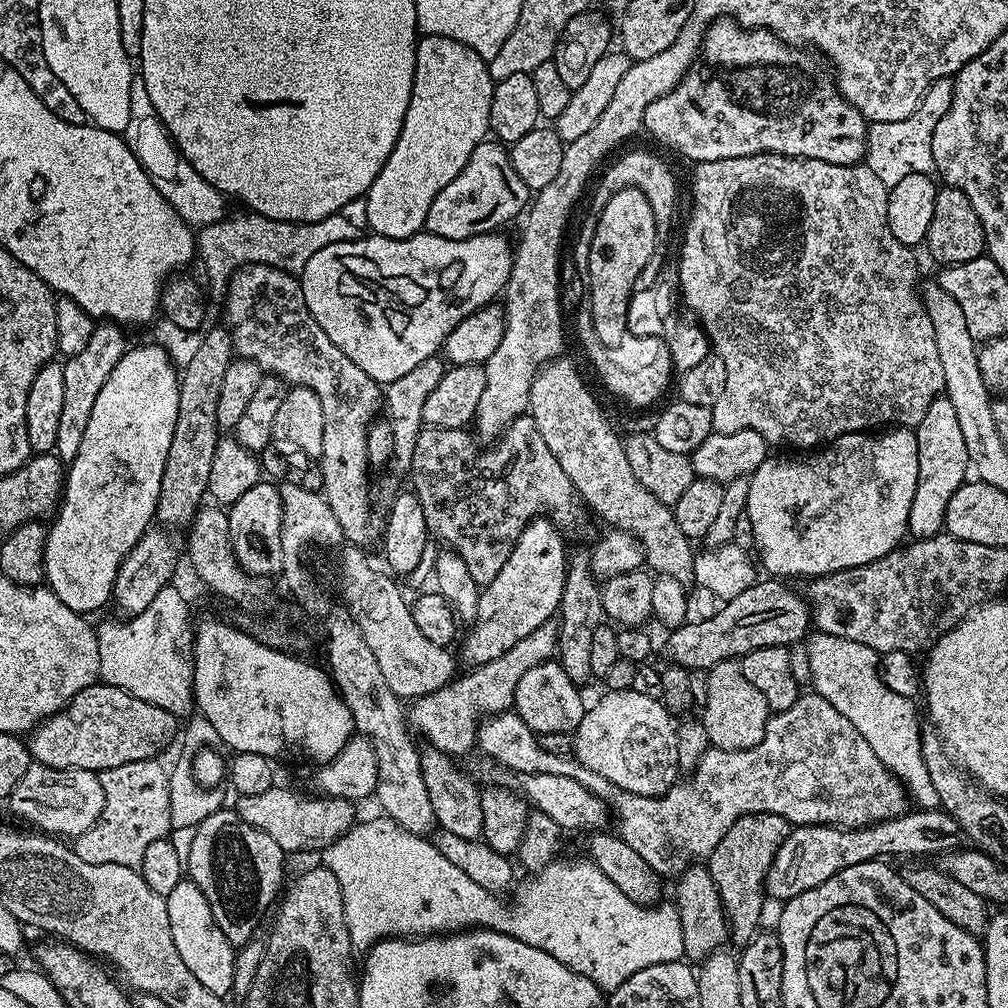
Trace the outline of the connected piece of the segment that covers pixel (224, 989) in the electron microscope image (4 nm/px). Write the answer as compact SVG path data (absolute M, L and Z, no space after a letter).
M182 878L166 897L166 914L170 914L170 934L174 938L174 946L178 946L178 954L182 954L182 962L186 962L190 974L194 974L194 978L198 978L210 994L227 997L234 982L236 952L226 934L222 934L218 922L214 922L206 894L198 890L192 879Z

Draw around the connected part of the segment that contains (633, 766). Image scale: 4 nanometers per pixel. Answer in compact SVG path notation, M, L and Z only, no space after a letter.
M631 690L627 692L609 691L596 705L589 707L572 736L574 758L594 774L606 778L624 792L639 796L663 796L678 780L676 759L676 727L673 717L660 700L648 698Z

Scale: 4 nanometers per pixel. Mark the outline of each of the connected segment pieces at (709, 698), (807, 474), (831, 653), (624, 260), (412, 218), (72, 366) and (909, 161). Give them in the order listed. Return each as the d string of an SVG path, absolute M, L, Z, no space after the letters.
M735 660L718 662L718 666L707 669L708 681L704 684L704 715L702 721L711 747L727 752L746 750L758 746L766 734L768 717L766 698L742 674Z
M893 427L891 430L880 430L873 434L871 431L866 432L851 432L850 434L846 434L845 436L838 437L833 443L827 445L823 450L813 451L811 454L800 454L800 456L795 460L795 455L788 454L788 457L784 456L776 456L773 455L771 458L766 459L762 462L762 466L758 466L758 470L754 470L752 475L748 477L748 485L750 486L750 494L748 495L748 506L747 506L747 514L750 518L750 523L754 530L754 538L756 539L755 551L757 553L760 552L760 560L759 563L762 565L764 563L765 573L771 574L776 578L788 578L784 576L804 576L803 578L811 578L813 576L825 576L826 574L830 574L831 572L841 572L842 570L846 570L847 568L857 568L858 566L862 566L863 564L869 564L870 562L874 562L878 558L882 558L886 554L890 554L894 551L895 548L901 547L902 541L905 539L907 530L908 530L908 518L910 516L910 502L914 500L914 486L918 486L918 438L916 437L915 431L910 428L897 428Z
M818 631L807 637L807 644L808 672L816 687L813 689L826 698L838 714L850 718L854 730L870 742L870 750L874 750L881 762L899 777L911 799L915 803L917 800L921 809L935 809L940 799L922 758L922 727L916 717L916 708L909 697L896 694L884 685L878 653L862 642L850 642L850 638L838 638Z
M623 188L606 202L597 227L599 235L592 251L592 296L586 305L593 314L594 329L600 332L600 340L604 340L604 344L616 344L620 332L627 330L627 310L638 284L636 279L656 252L654 210L650 210L646 194L637 188Z
M421 35L417 39L412 97L398 142L364 196L368 228L375 235L405 240L424 228L434 198L458 178L470 154L489 135L493 87L488 61L474 54L470 46L445 36Z
M100 322L92 329L92 337L82 354L74 354L63 361L64 377L62 378L62 415L58 418L58 442L54 452L61 461L70 462L78 454L78 446L82 446L82 434L86 434L86 426L90 423L90 410L94 410L94 402L98 402L98 393L106 386L106 378L110 378L110 370L118 366L120 359L130 347L130 341L124 337L119 323Z
M943 76L935 80L926 90L920 105L910 114L910 118L902 118L902 122L878 122L868 124L866 141L866 163L878 178L886 185L902 182L902 178L910 174L932 174L936 172L936 163L932 153L934 126L942 122L946 110L950 110L950 102L954 98L954 83Z

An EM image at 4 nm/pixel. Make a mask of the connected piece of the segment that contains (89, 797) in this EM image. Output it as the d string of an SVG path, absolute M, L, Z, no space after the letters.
M35 762L29 763L26 774L22 774L22 782L18 782L10 797L13 810L37 824L40 827L37 829L69 838L81 836L94 827L102 814L103 802L102 784L97 773L81 768L51 768Z

